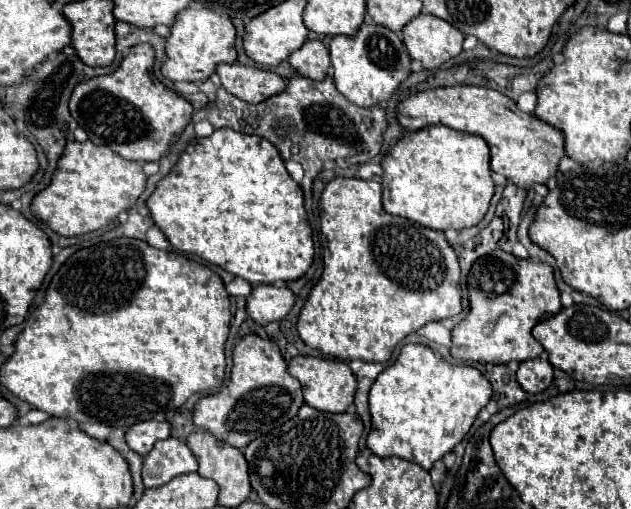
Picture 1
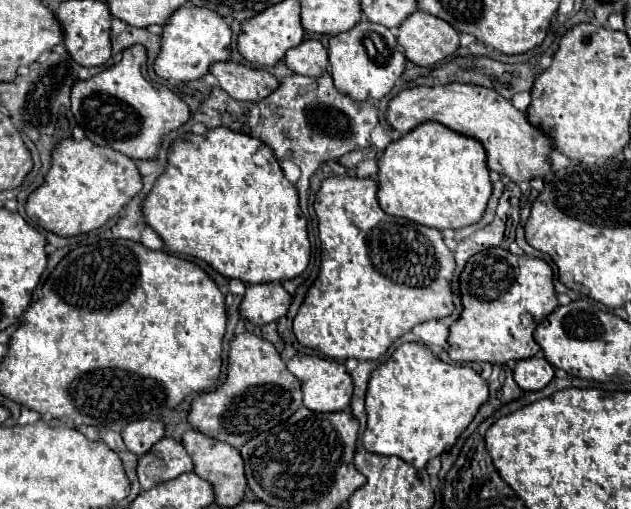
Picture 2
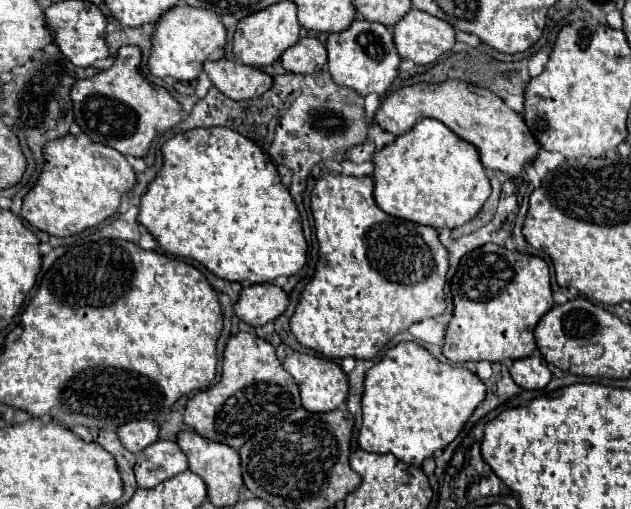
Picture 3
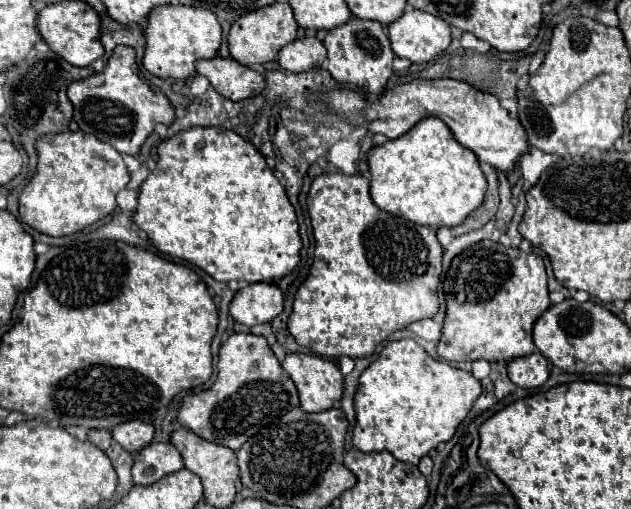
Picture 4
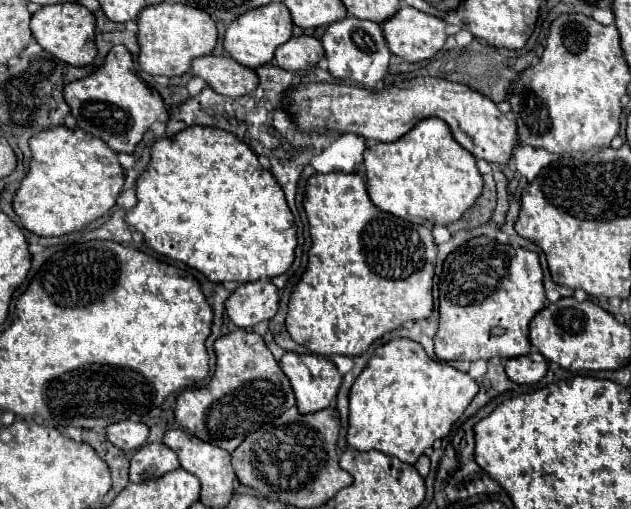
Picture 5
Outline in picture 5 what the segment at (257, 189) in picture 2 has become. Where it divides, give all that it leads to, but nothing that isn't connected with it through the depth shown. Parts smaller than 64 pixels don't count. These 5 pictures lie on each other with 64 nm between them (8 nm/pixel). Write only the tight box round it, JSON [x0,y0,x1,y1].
[126,126,298,284]

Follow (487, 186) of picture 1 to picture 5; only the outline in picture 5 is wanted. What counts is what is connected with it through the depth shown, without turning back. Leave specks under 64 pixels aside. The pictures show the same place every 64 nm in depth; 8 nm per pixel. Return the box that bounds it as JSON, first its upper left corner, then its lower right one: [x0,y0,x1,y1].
[364,118,484,226]

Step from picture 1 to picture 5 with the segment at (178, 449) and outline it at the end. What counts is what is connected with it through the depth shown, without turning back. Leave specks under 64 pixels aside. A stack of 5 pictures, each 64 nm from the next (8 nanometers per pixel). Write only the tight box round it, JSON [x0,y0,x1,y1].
[130,444,180,482]

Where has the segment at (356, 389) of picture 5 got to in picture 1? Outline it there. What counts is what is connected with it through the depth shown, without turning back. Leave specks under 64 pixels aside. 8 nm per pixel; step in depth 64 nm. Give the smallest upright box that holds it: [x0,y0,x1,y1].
[366,344,492,470]

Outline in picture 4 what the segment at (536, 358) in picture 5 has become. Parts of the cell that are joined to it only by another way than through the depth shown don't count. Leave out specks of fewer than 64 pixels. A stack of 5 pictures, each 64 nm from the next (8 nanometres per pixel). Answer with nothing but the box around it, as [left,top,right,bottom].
[508,352,550,388]

